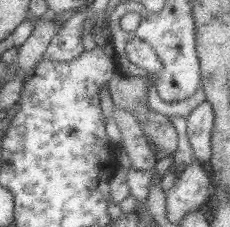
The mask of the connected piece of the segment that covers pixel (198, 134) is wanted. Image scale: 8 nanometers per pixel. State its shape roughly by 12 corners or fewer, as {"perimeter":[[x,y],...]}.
{"perimeter":[[202,102],[186,117],[196,160],[212,158],[214,110]]}

